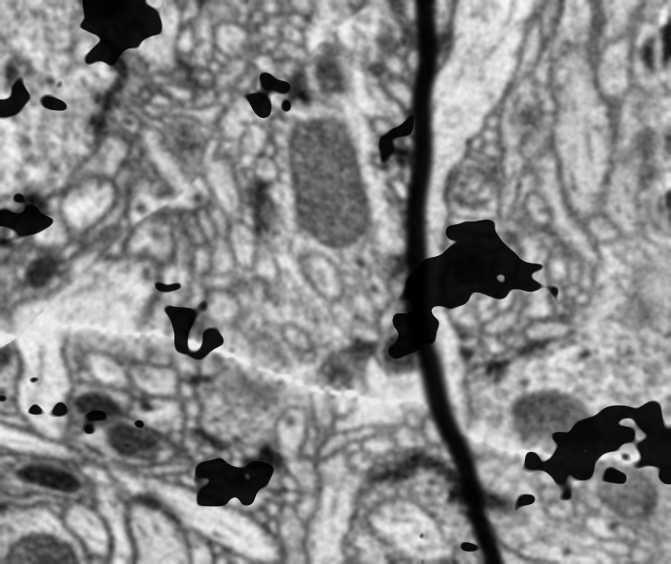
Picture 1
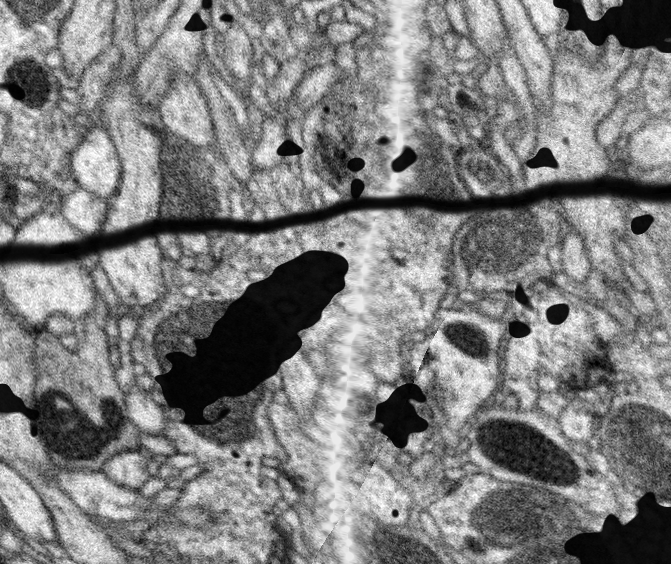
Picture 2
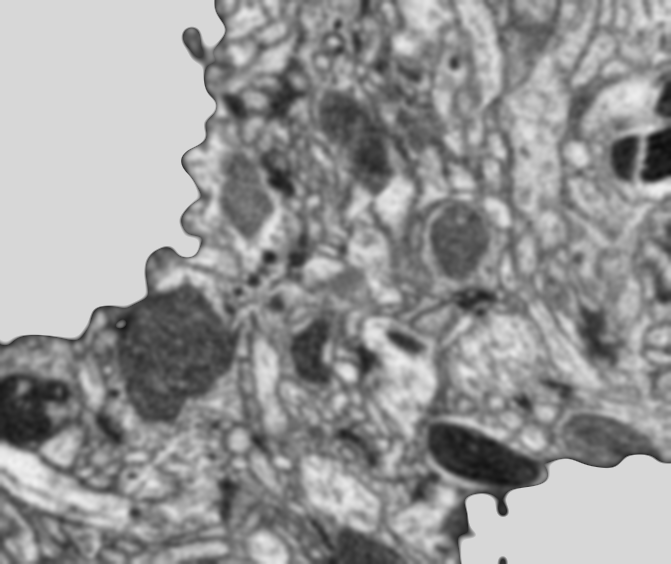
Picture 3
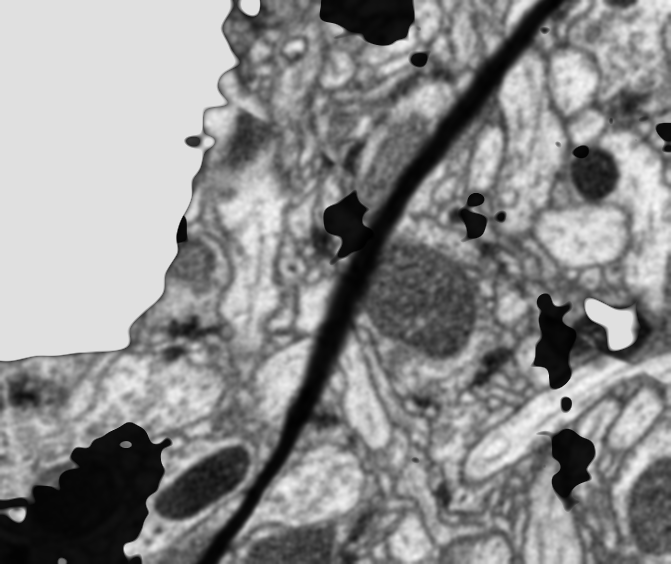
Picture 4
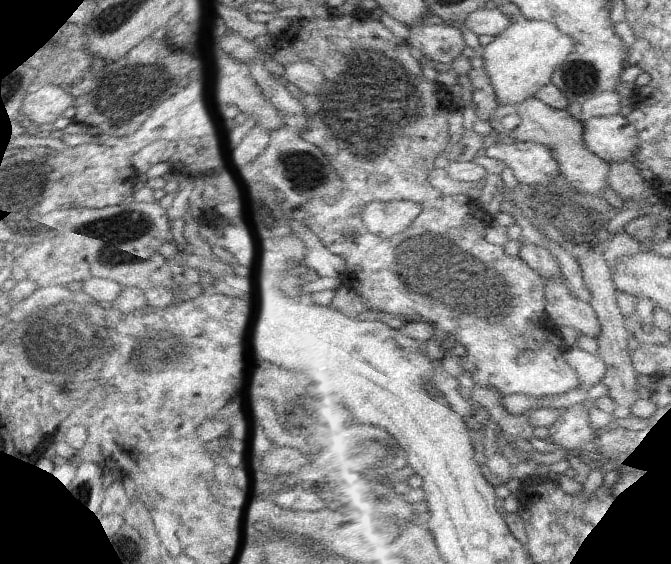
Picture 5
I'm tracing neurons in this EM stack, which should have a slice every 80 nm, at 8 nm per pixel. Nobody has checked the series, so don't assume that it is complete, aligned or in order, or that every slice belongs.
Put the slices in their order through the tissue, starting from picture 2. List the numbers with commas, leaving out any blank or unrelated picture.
2, 3, 4, 5, 1

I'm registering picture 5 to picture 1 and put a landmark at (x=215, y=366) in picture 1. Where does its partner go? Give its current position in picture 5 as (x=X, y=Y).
(x=418, y=85)

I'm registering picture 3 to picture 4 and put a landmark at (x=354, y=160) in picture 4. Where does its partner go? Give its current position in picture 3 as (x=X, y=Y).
(x=280, y=166)

